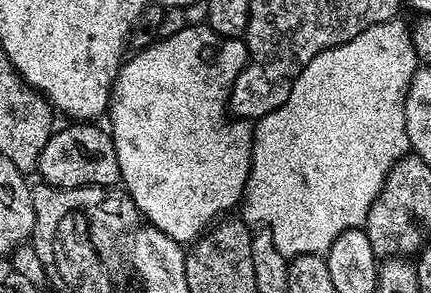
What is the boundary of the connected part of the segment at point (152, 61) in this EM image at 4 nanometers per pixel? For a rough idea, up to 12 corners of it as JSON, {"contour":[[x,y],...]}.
{"contour":[[243,38],[125,58],[106,120],[137,212],[195,243],[244,198]]}

